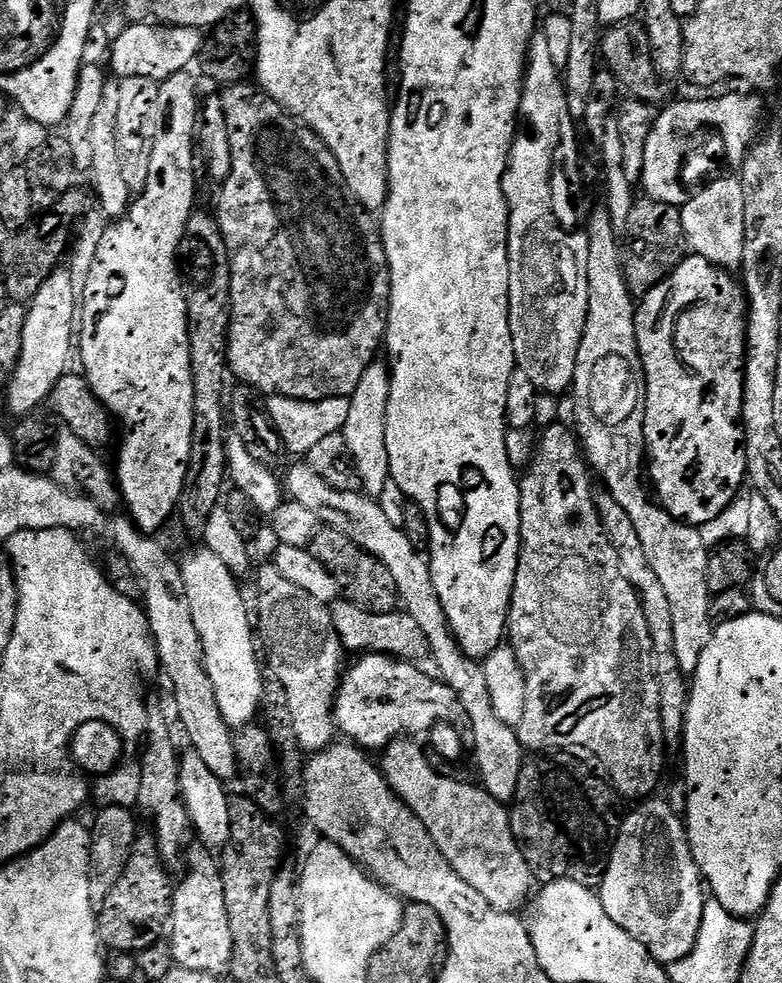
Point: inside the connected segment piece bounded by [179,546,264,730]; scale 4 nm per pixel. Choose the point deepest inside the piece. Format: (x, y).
(223, 622)

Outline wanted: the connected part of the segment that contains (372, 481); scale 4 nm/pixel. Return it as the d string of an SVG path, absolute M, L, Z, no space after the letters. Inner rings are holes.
M380 363L370 365L358 382L358 390L348 397L350 415L346 417L343 430L348 453L352 456L352 466L360 477L363 491L373 498L379 498L382 486L386 486L392 475L390 454L386 454L386 410L390 406L392 374L387 363Z

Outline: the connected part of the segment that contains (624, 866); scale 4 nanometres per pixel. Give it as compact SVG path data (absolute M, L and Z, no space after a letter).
M648 798L620 821L620 832L598 895L606 913L642 943L663 966L678 962L694 950L706 888L690 850L685 821L668 804Z

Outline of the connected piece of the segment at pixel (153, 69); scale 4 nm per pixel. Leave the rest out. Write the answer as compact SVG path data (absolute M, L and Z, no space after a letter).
M149 22L147 24L128 24L125 32L117 40L111 41L112 48L112 68L117 72L117 77L126 76L152 76L160 74L156 72L164 72L163 74L171 74L174 72L182 72L191 69L193 66L192 59L201 55L202 49L205 47L206 40L199 28L173 28L165 26L159 22Z

